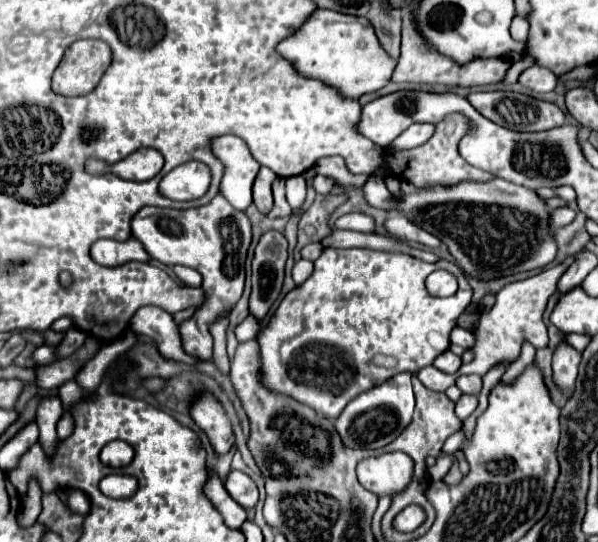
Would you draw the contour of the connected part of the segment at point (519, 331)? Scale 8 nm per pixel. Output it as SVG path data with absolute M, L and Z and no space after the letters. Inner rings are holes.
M568 257L562 265L556 265L552 269L546 269L534 277L528 277L524 281L516 281L516 283L508 283L498 295L496 295L496 303L490 311L482 313L480 315L480 323L472 329L474 333L474 359L466 365L462 365L458 369L456 375L448 375L448 373L442 373L438 371L436 367L428 365L428 367L422 367L418 371L418 379L428 387L428 389L434 389L434 391L446 391L450 385L454 385L456 377L458 375L464 375L464 373L476 373L476 375L484 375L492 365L500 363L500 361L510 361L513 363L518 359L520 355L520 345L524 339L528 339L536 349L540 347L546 347L548 343L548 333L546 333L546 325L543 322L544 307L546 307L546 301L548 297L554 293L556 289L556 283L558 283L558 277L562 277L562 273L566 271L566 265L570 265L570 261L574 261L574 257Z

